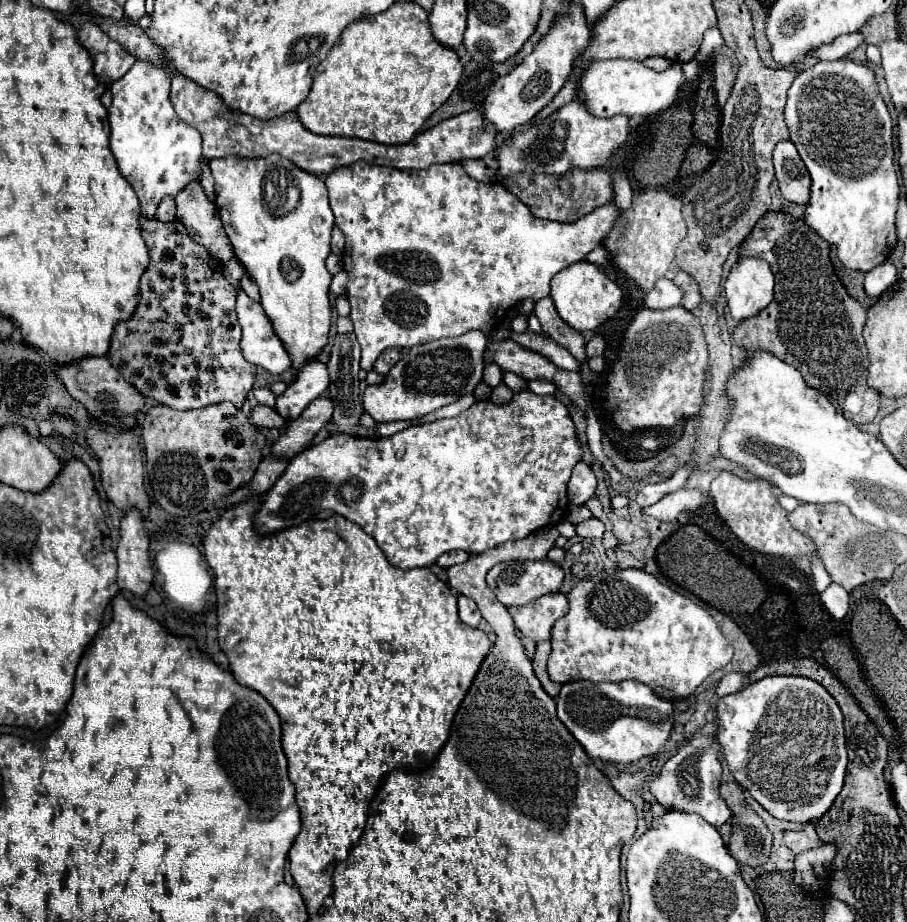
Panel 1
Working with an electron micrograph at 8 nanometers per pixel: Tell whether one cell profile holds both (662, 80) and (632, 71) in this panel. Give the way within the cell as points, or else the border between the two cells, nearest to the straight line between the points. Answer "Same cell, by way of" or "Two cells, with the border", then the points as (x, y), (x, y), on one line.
Same cell, by way of (647, 77)

